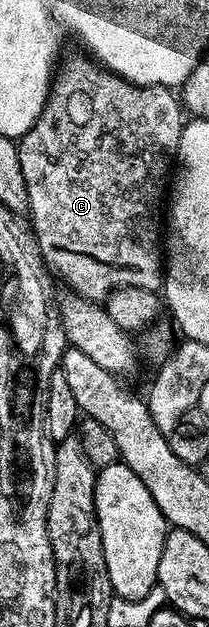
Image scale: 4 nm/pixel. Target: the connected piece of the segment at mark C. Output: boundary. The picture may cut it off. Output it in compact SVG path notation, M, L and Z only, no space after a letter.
M65 55L59 61L52 77L52 86L48 89L48 101L38 118L38 122L34 122L31 130L25 136L19 137L18 140L18 157L22 164L22 173L29 194L27 215L32 216L30 228L36 235L39 255L45 265L48 263L72 287L69 289L75 295L90 301L104 302L113 291L124 287L159 289L164 283L166 267L165 261L162 259L162 205L166 200L166 185L169 183L170 173L174 168L174 157L186 123L185 109L173 89L160 88L159 86L139 88L136 84L114 74L103 64L96 63L87 55L67 56Z

